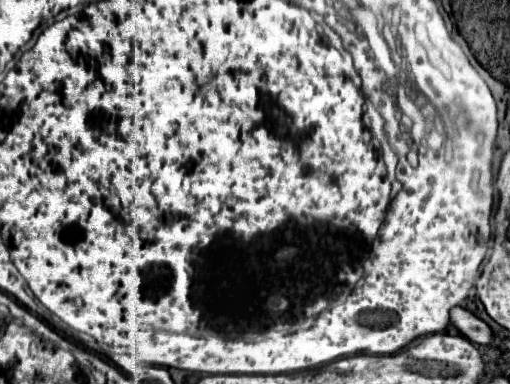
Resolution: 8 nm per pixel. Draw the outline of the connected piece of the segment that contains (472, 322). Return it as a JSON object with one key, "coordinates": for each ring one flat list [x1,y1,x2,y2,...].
{"coordinates":[[454,307,450,311,450,319,452,319,452,325,464,337,468,337,472,343,488,345,492,341,492,329,482,319,478,319,476,315,472,315,470,311,466,311,462,307]]}

